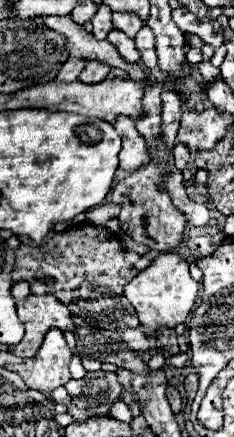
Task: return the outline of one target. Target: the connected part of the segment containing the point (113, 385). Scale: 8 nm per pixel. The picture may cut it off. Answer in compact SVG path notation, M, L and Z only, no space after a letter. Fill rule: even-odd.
M98 370L88 372L82 380L70 380L66 390L74 400L68 406L68 414L72 414L76 420L86 420L88 416L110 414L108 406L120 396L122 384L114 372Z

